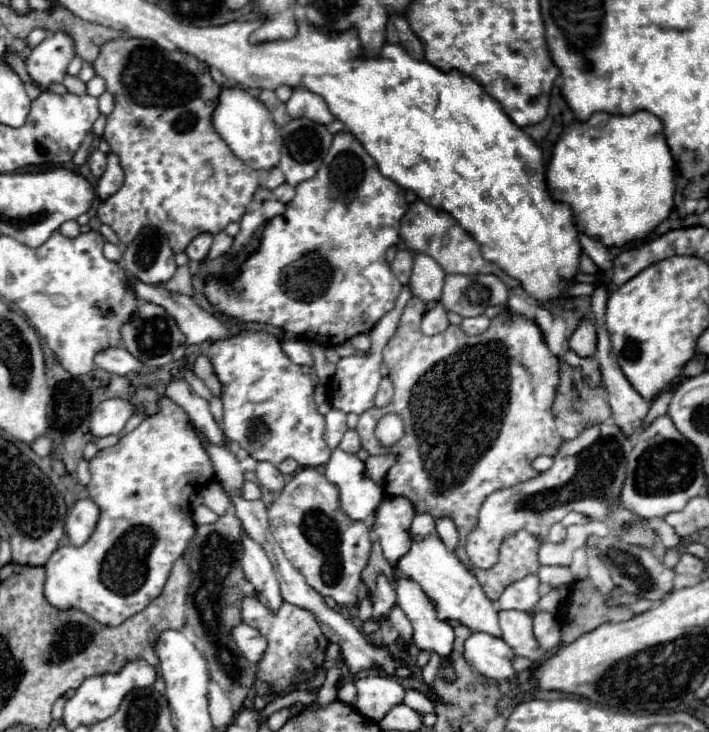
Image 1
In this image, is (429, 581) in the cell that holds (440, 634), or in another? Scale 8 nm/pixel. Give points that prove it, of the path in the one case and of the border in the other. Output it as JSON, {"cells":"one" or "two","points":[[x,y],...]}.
{"cells":"two","points":[[434,605],[434,607],[436,608],[438,619],[454,623]]}

